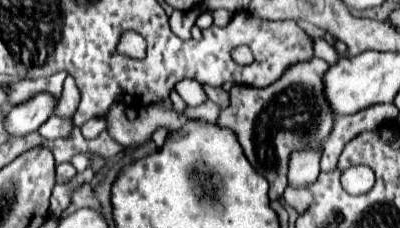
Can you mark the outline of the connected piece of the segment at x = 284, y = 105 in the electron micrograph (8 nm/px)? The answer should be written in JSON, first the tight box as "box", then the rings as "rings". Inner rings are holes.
{"box":[217,58,335,200],"rings":[[[313,58],[309,64],[289,68],[289,72],[285,72],[285,76],[269,88],[233,86],[231,104],[221,110],[217,118],[217,126],[235,132],[247,160],[267,178],[269,200],[279,200],[287,188],[287,166],[291,154],[307,148],[319,150],[333,130],[335,114],[329,108],[323,84],[327,68],[325,60]]]}

